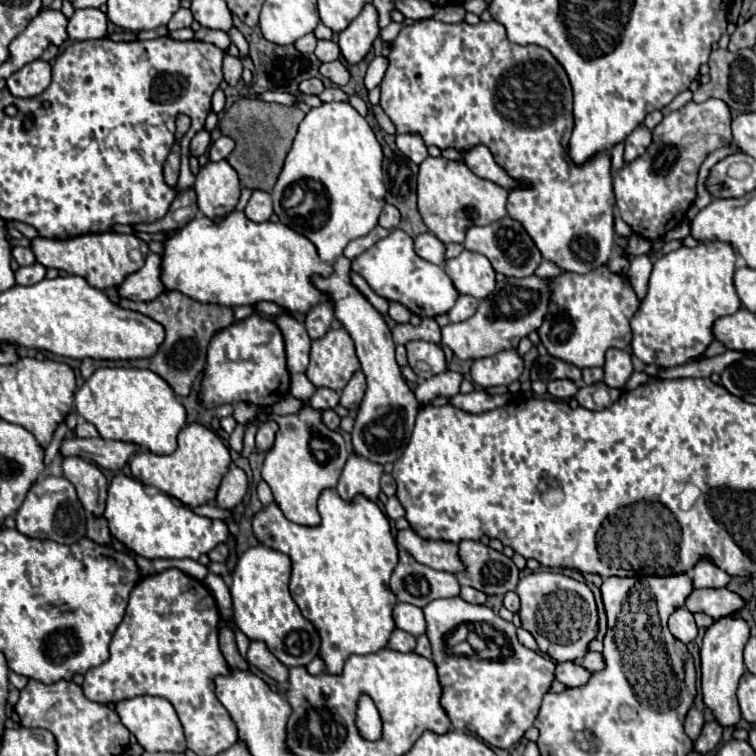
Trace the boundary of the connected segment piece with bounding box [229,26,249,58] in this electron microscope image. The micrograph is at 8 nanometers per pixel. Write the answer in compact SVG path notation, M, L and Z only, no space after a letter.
M233 26L231 30L229 30L229 36L231 36L231 42L239 48L239 52L241 52L241 58L245 58L247 56L247 52L249 52L249 46L247 46L247 40L243 38L243 34Z

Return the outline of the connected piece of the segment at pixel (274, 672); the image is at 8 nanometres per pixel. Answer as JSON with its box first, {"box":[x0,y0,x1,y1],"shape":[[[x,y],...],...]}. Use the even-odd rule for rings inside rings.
{"box":[247,640,289,682],"shape":[[[255,640],[251,642],[249,646],[249,652],[247,652],[247,660],[251,666],[255,666],[257,670],[261,670],[263,674],[267,674],[269,678],[277,680],[277,682],[287,682],[287,676],[289,676],[289,668],[285,664],[281,664],[271,652],[269,648],[261,642],[261,640]]]}

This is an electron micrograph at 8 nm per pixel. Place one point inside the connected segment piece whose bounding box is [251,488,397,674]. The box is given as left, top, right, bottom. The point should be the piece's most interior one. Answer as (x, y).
(341, 568)

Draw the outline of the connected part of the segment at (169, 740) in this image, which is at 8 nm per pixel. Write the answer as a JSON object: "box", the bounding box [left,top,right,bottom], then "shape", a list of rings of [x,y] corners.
{"box":[115,696,185,752],"shape":[[[135,696],[115,704],[123,726],[139,740],[147,752],[185,752],[185,736],[173,704],[161,696]]]}

